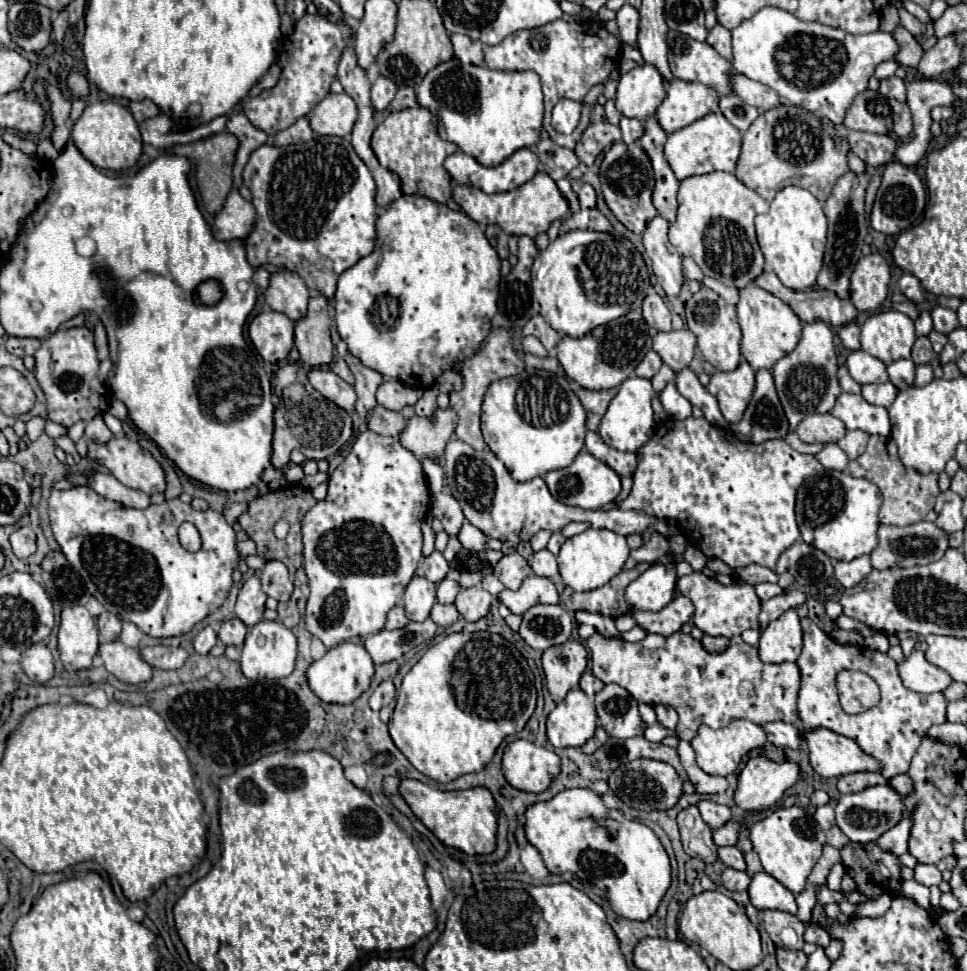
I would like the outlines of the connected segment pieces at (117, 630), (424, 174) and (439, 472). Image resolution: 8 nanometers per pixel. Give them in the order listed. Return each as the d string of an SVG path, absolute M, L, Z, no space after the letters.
M105 611L97 617L97 627L99 627L99 635L101 635L101 641L117 641L119 635L121 635L121 621L117 615Z
M425 107L403 109L389 113L383 123L373 133L371 147L385 169L391 169L401 179L401 189L407 195L423 195L437 203L445 203L451 197L451 175L445 171L443 161L447 155L455 153L459 147L455 143L443 141L437 133L437 119Z
M423 459L423 471L429 481L429 489L433 495L437 495L443 487L443 469L433 459Z

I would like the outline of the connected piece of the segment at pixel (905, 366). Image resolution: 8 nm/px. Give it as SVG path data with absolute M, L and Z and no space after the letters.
M899 359L899 361L893 361L889 367L887 367L887 373L889 373L889 379L891 383L903 391L907 387L913 385L915 381L915 363L911 359Z

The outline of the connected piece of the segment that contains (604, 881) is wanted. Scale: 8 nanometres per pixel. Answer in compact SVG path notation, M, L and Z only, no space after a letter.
M565 789L545 803L531 805L525 817L525 835L539 849L551 873L567 871L603 887L611 909L625 919L647 921L657 911L671 885L671 865L661 841L647 825L613 819L591 789Z

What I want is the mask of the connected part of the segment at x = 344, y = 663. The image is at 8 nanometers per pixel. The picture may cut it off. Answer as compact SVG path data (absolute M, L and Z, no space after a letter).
M341 643L333 649L329 649L319 661L313 661L307 671L309 687L311 691L325 703L353 703L363 691L369 689L371 677L373 677L375 665L371 657L367 655L365 647L361 643Z

